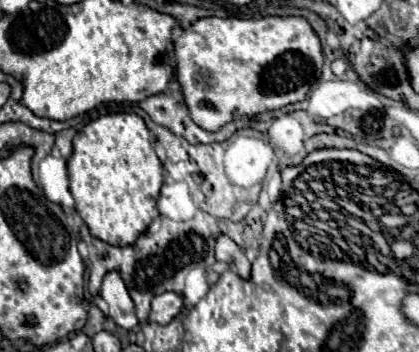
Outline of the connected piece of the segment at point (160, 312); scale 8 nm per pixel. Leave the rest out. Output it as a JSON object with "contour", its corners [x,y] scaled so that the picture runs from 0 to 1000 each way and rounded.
{"contour":[[[389,830],[365,847],[356,909],[375,920],[403,920],[442,869],[442,852],[422,830]]]}

